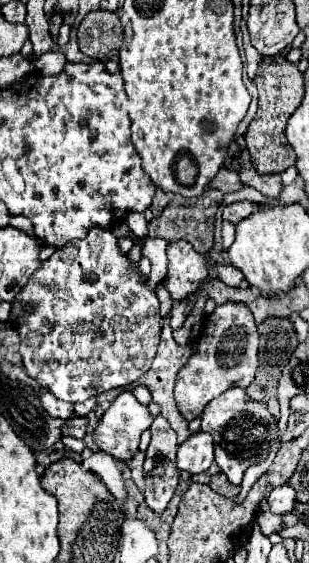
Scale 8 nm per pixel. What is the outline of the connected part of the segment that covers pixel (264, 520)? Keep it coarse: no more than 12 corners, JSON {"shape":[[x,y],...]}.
{"shape":[[261,502],[257,524],[263,536],[279,532],[283,520]]}

